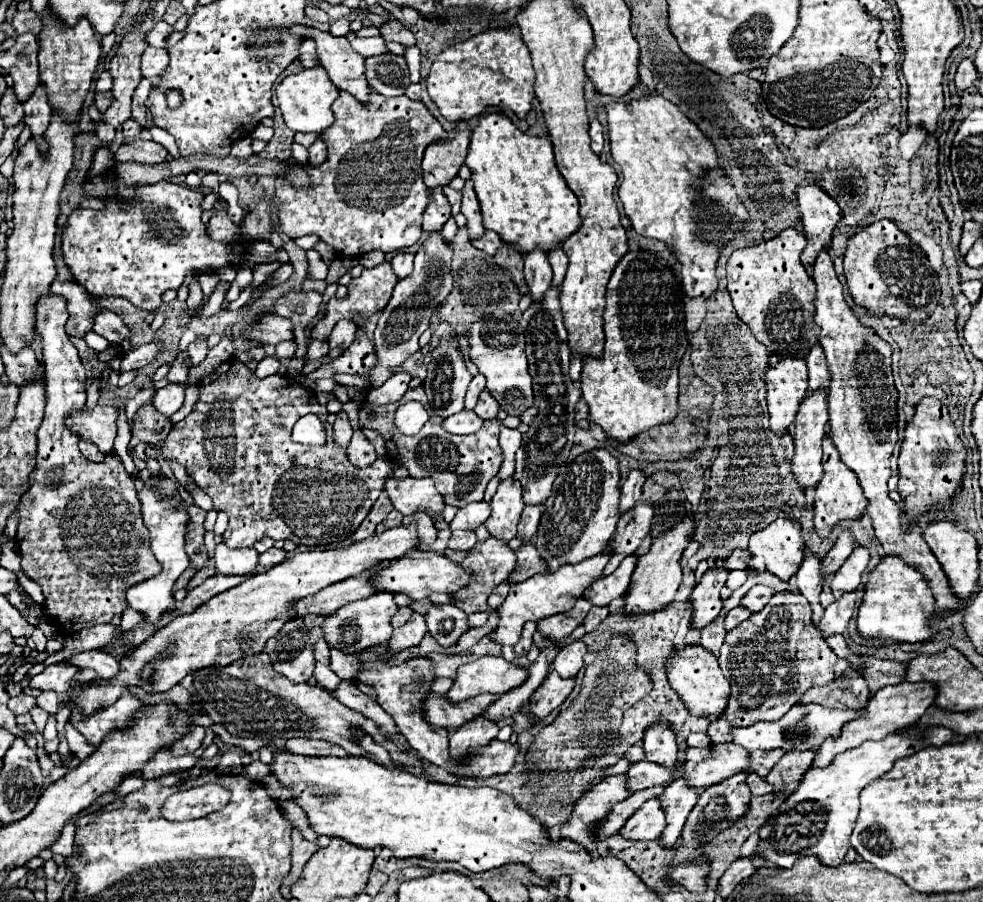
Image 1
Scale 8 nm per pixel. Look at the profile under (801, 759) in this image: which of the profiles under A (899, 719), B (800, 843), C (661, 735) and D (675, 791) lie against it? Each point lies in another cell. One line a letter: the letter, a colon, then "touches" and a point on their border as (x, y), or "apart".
A: touches (812, 760)
B: touches (798, 783)
C: apart
D: apart

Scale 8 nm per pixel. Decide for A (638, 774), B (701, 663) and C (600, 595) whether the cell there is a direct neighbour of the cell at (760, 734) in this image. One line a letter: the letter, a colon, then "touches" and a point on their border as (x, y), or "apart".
A: apart
B: apart
C: apart

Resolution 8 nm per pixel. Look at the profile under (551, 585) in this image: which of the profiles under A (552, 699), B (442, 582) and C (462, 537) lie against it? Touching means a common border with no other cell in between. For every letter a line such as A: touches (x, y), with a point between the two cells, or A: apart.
A: apart
B: apart
C: apart

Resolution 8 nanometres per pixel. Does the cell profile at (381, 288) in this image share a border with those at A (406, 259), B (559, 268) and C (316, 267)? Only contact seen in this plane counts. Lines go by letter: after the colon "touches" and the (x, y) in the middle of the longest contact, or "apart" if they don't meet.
A: touches (394, 271)
B: apart
C: apart

